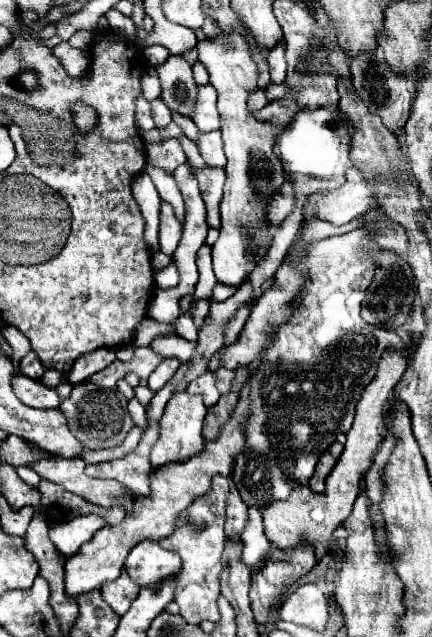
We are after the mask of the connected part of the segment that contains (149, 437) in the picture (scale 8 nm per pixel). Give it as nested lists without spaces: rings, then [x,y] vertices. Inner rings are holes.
[[[151,422],[147,430],[143,432],[137,448],[123,458],[91,464],[85,468],[87,476],[95,478],[111,478],[127,486],[135,494],[147,494],[149,492],[149,474],[153,470],[149,462],[149,450],[159,438],[159,422]]]

